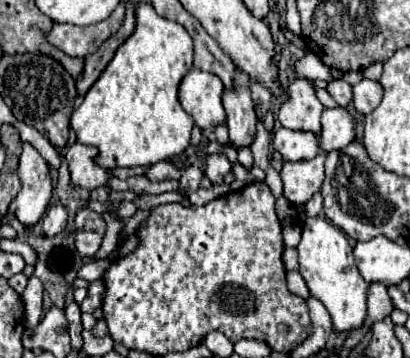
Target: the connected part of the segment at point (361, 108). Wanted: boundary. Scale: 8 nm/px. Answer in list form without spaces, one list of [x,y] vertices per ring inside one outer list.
[[[362,79],[352,87],[352,93],[354,93],[354,99],[352,99],[354,109],[362,115],[368,115],[370,111],[374,111],[382,99],[382,87],[378,81]]]

